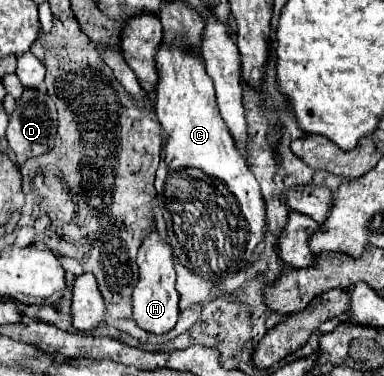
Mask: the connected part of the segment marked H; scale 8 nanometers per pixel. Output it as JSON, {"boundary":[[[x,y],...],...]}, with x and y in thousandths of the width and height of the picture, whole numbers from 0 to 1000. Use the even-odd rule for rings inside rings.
{"boundary":[[[396,609],[385,630],[375,636],[365,668],[359,668],[359,753],[344,774],[344,822],[349,822],[349,854],[385,886],[427,891],[438,886],[458,854],[464,854],[464,779],[458,779],[458,721],[448,705],[443,662],[417,636],[411,614]]]}

